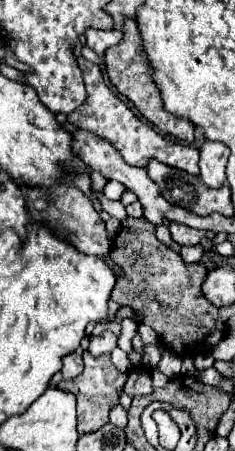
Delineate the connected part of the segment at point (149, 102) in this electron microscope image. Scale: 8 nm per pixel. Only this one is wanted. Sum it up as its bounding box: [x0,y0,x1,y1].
[104,19,194,143]

